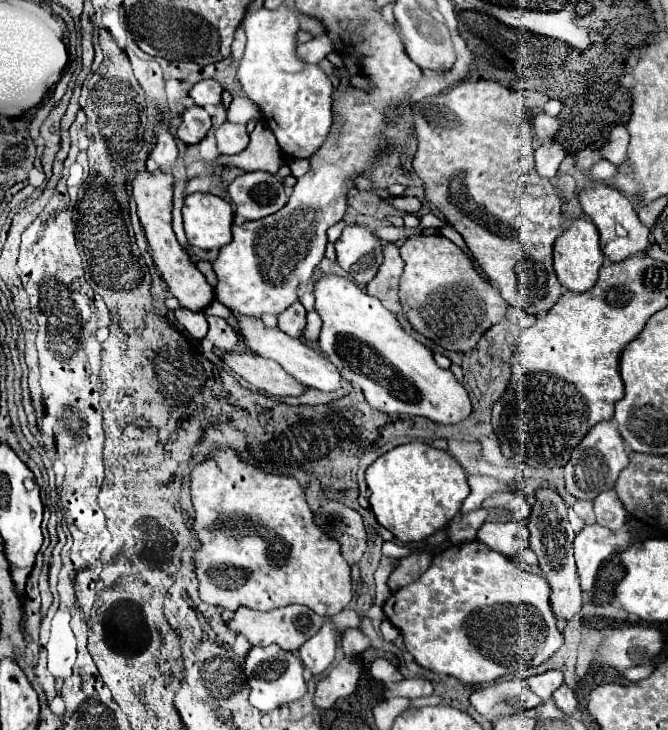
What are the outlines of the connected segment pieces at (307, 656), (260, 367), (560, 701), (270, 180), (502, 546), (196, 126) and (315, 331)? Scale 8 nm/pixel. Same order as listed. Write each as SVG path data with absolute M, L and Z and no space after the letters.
M324 624L324 628L320 628L312 640L302 644L298 654L310 674L322 674L334 662L336 654L336 634L332 632L332 626Z
M224 352L222 360L246 382L272 396L300 396L304 392L304 386L270 358L250 352Z
M562 684L562 686L554 692L554 702L556 702L556 706L558 706L562 712L566 712L566 714L574 714L576 708L578 708L576 694L574 694L574 690L572 690L570 686L566 686L566 684Z
M244 172L230 186L228 194L236 204L236 214L244 220L260 220L278 212L286 204L282 178L270 172Z
M484 522L476 538L504 556L514 556L530 546L528 522Z
M182 118L178 138L184 144L198 144L208 134L210 126L212 126L210 118Z
M308 312L308 316L306 316L306 328L302 330L302 340L318 340L320 326L322 326L320 316L316 312Z

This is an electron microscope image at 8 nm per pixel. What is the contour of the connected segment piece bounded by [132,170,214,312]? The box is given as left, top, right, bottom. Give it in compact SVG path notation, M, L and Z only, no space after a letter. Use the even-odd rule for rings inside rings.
M138 170L132 182L132 196L136 200L136 212L144 228L154 264L160 270L170 294L180 302L182 308L200 312L214 300L214 288L206 282L204 274L190 262L186 250L178 244L176 234L172 230L172 182L174 176L170 172Z

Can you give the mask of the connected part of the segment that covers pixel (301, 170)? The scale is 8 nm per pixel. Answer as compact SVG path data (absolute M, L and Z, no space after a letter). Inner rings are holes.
M290 159L288 161L288 166L291 169L291 174L295 178L303 176L310 169L310 165L307 159Z

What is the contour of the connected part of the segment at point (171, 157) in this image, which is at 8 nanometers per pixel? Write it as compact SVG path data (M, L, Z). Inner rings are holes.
M164 118L162 126L158 130L158 136L156 136L156 146L152 148L152 158L158 162L158 166L162 170L168 170L174 164L176 156L178 156L178 148L168 130L168 118Z

